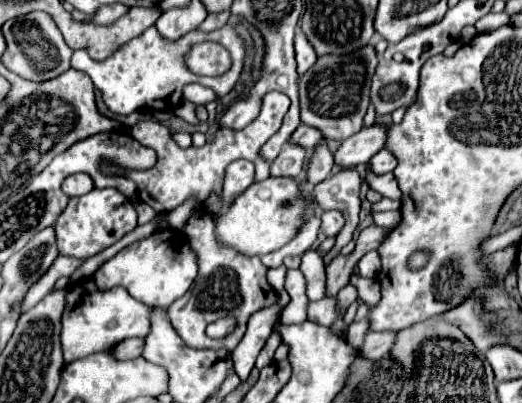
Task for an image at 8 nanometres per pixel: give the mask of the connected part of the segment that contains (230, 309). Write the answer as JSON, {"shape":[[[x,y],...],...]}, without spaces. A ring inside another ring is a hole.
{"shape":[[[205,209],[195,211],[185,227],[181,229],[183,235],[187,235],[187,241],[191,243],[191,249],[199,257],[199,271],[195,277],[195,283],[191,285],[191,291],[185,295],[185,305],[181,307],[181,299],[169,305],[167,315],[171,325],[175,327],[177,335],[187,343],[187,347],[195,349],[227,349],[233,351],[239,341],[245,335],[247,321],[253,313],[271,307],[277,303],[277,293],[275,289],[267,283],[267,267],[263,267],[259,257],[243,257],[237,251],[229,247],[219,247],[215,233],[213,233],[213,215],[207,213]],[[225,315],[233,315],[237,319],[237,327],[231,335],[227,335],[221,341],[215,341],[205,335],[205,327]]]}

